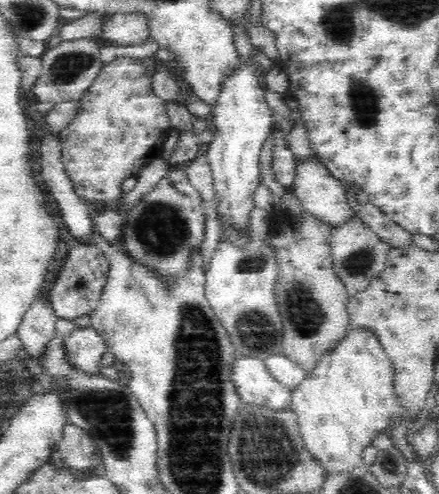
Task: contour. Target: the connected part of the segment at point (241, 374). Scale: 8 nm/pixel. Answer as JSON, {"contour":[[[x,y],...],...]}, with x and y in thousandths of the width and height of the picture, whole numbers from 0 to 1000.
{"contour":[[[538,717],[526,733],[526,775],[551,812],[645,828],[663,818],[665,789],[642,781],[610,751],[606,733]]]}

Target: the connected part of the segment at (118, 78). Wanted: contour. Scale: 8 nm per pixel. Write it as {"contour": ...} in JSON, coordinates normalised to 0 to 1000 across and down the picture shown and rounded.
{"contour":[[[301,113],[260,117],[237,132],[223,156],[182,196],[178,231],[134,271],[141,328],[153,360],[162,364],[173,393],[200,409],[246,411],[278,397],[278,370],[312,348],[351,316],[364,314],[371,285],[387,267],[385,235],[376,202],[351,188],[330,126]]]}

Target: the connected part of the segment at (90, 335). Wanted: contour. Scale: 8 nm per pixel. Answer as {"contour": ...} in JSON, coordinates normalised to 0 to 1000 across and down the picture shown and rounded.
{"contour":[[[175,662],[141,686],[144,721],[171,753],[232,763],[232,721],[246,715],[246,698],[219,666]]]}

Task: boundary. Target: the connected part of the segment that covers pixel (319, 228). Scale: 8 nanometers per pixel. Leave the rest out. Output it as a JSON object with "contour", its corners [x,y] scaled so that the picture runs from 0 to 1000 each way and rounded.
{"contour":[[[642,425],[617,427],[615,437],[615,474],[599,490],[622,506],[633,540],[622,597],[645,660],[642,717],[699,755],[795,662],[793,613],[800,599],[761,549],[752,500],[752,478],[763,462],[697,425],[681,439]]]}

